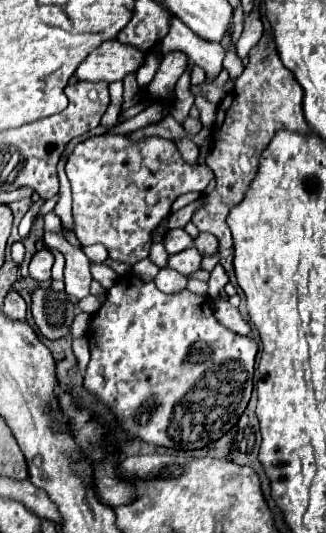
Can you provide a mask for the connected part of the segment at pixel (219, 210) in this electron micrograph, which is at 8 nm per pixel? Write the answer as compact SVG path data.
M266 35L250 51L250 63L244 73L236 79L232 95L226 95L218 105L218 117L214 125L214 145L212 153L206 159L206 165L216 175L216 189L206 195L204 207L198 209L192 217L192 223L198 231L212 233L220 241L222 251L232 251L232 235L226 225L226 217L238 201L246 195L250 181L258 173L260 155L270 145L272 137L280 129L298 131L302 135L310 133L310 127L302 113L302 87L294 75L282 65L272 39Z

